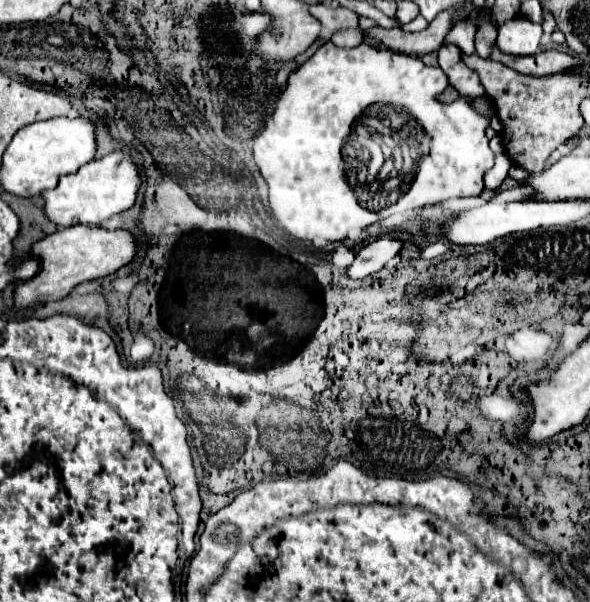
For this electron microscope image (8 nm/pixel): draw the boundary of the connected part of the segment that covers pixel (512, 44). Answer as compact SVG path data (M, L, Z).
M516 16L498 28L498 48L506 54L530 56L540 48L542 26L530 22L524 16Z

